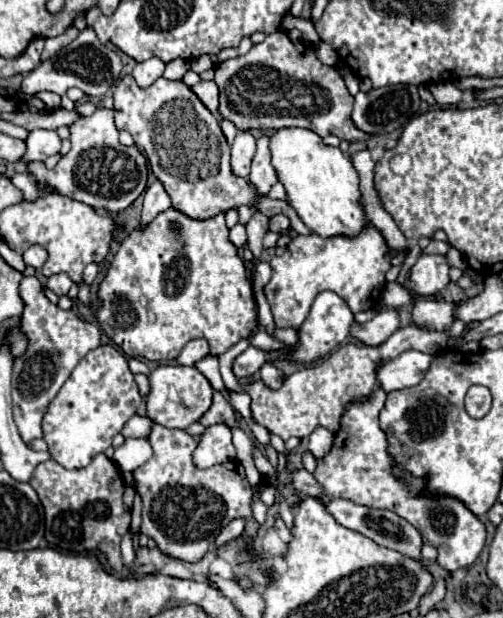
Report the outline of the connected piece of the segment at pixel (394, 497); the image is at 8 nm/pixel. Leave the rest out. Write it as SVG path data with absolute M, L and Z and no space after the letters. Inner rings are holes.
M379 389L371 399L363 403L349 403L341 421L341 429L335 435L333 449L325 459L317 461L315 479L325 489L321 503L343 497L359 505L389 509L407 519L423 537L423 541L443 541L435 545L437 563L451 575L455 571L467 571L483 551L485 525L457 499L451 497L417 497L423 489L421 479L409 479L407 485L399 483L391 475L391 457L387 455L387 439L379 427L379 411L385 403L385 391Z

